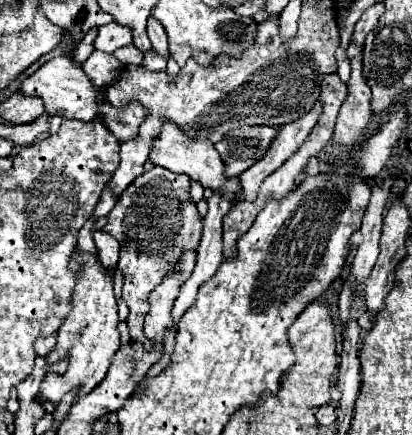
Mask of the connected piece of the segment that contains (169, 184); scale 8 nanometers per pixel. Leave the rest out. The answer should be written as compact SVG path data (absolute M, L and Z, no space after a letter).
M152 168L150 172L142 174L142 178L136 178L120 194L118 204L108 214L108 224L102 228L104 232L108 232L110 236L114 236L120 242L118 268L122 270L122 276L124 276L122 298L126 300L126 304L130 308L130 314L128 314L126 322L128 322L128 328L130 328L130 336L134 340L142 342L146 346L146 350L152 350L152 342L142 332L144 316L146 316L146 310L148 310L148 294L158 286L158 282L162 282L162 276L166 274L166 270L170 270L178 262L182 252L196 250L198 242L202 238L202 218L198 216L196 204L190 202L188 194L190 194L190 178L186 178L184 174L168 172L164 168Z

